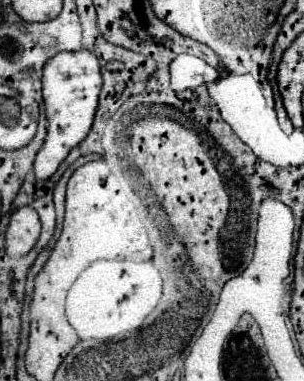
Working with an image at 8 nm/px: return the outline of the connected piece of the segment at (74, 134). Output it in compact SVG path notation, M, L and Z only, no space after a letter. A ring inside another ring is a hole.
M62 51L48 59L42 72L42 97L47 119L46 141L36 155L34 173L36 179L46 181L58 165L66 159L66 155L86 139L92 129L94 113L98 107L98 95L102 91L102 75L100 63L92 51Z

